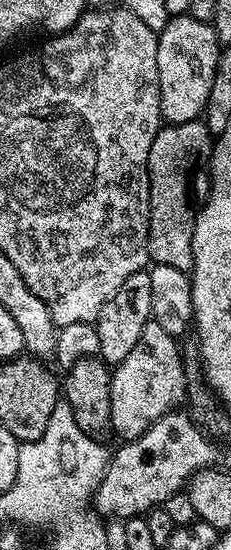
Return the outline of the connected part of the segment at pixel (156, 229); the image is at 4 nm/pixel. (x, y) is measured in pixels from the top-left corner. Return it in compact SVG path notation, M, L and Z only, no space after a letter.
M203 120L161 125L154 144L150 144L148 175L150 176L150 224L148 225L148 257L158 265L169 265L185 272L194 264L194 224L197 211L192 210L192 186L188 181L199 158L211 159L214 136Z

